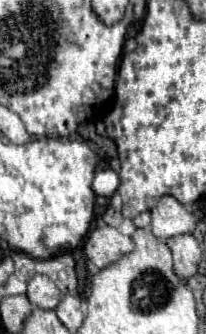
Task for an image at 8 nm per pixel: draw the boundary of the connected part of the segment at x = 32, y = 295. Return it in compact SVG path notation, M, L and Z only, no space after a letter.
M34 275L28 281L28 299L34 307L40 309L54 309L60 301L60 291L56 287L56 283L46 277L46 275Z

